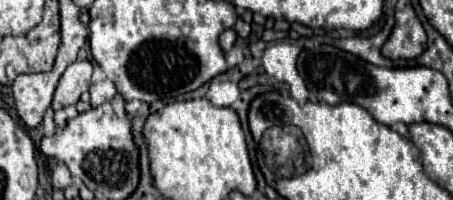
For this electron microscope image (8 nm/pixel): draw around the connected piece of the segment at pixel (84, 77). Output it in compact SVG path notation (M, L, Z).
M75 61L73 65L69 65L69 69L65 69L57 91L57 97L63 105L77 103L79 95L91 87L91 71L93 71L91 61Z

